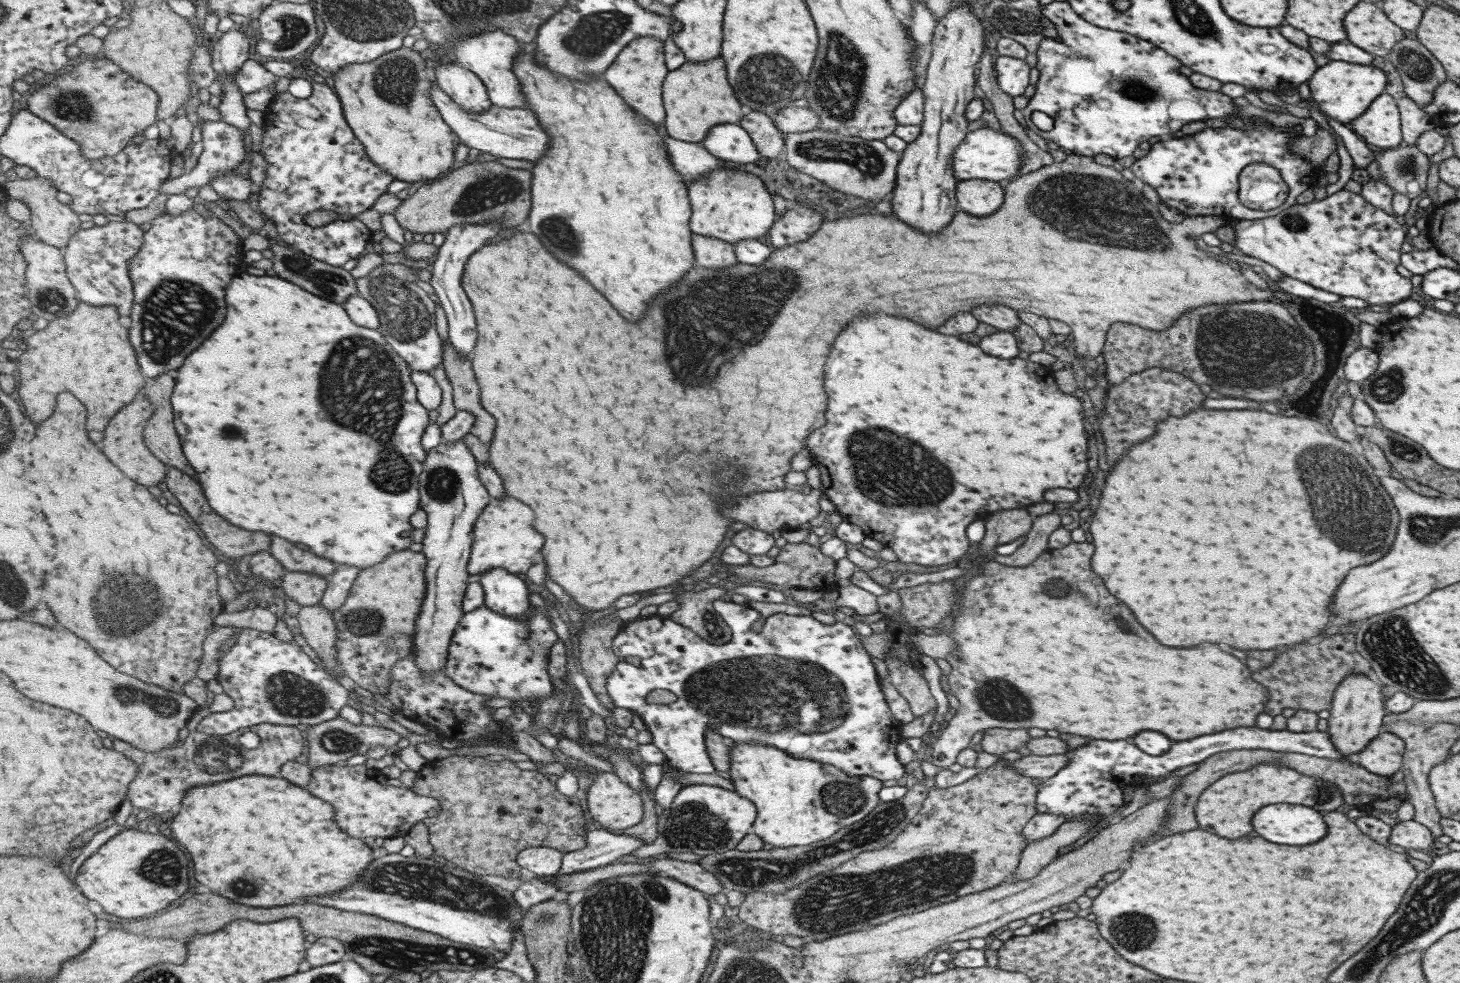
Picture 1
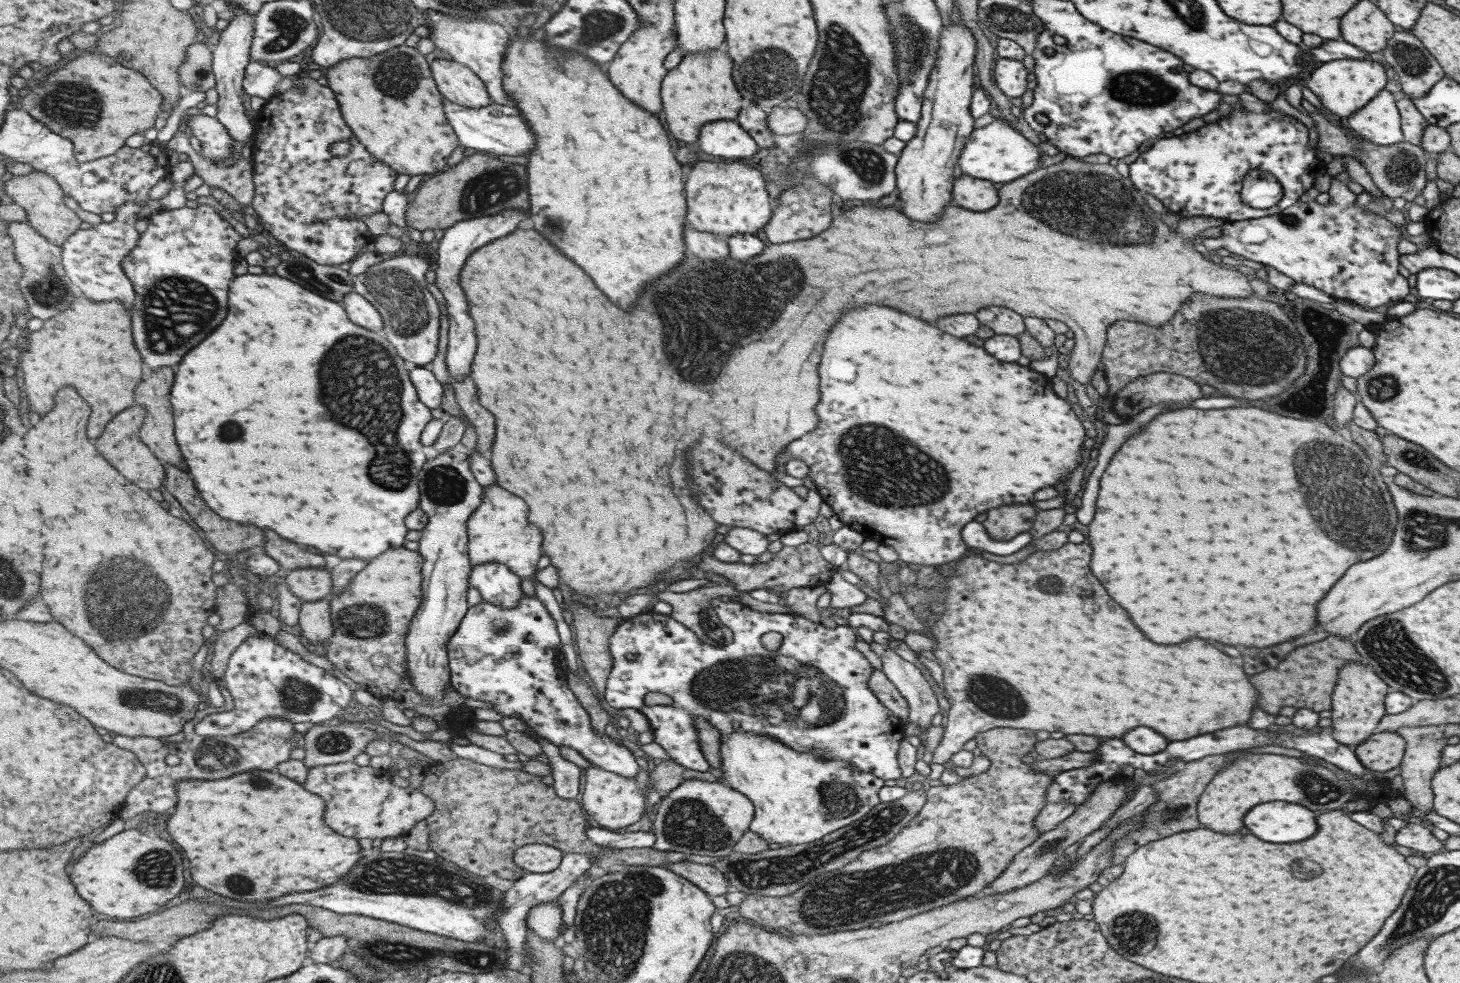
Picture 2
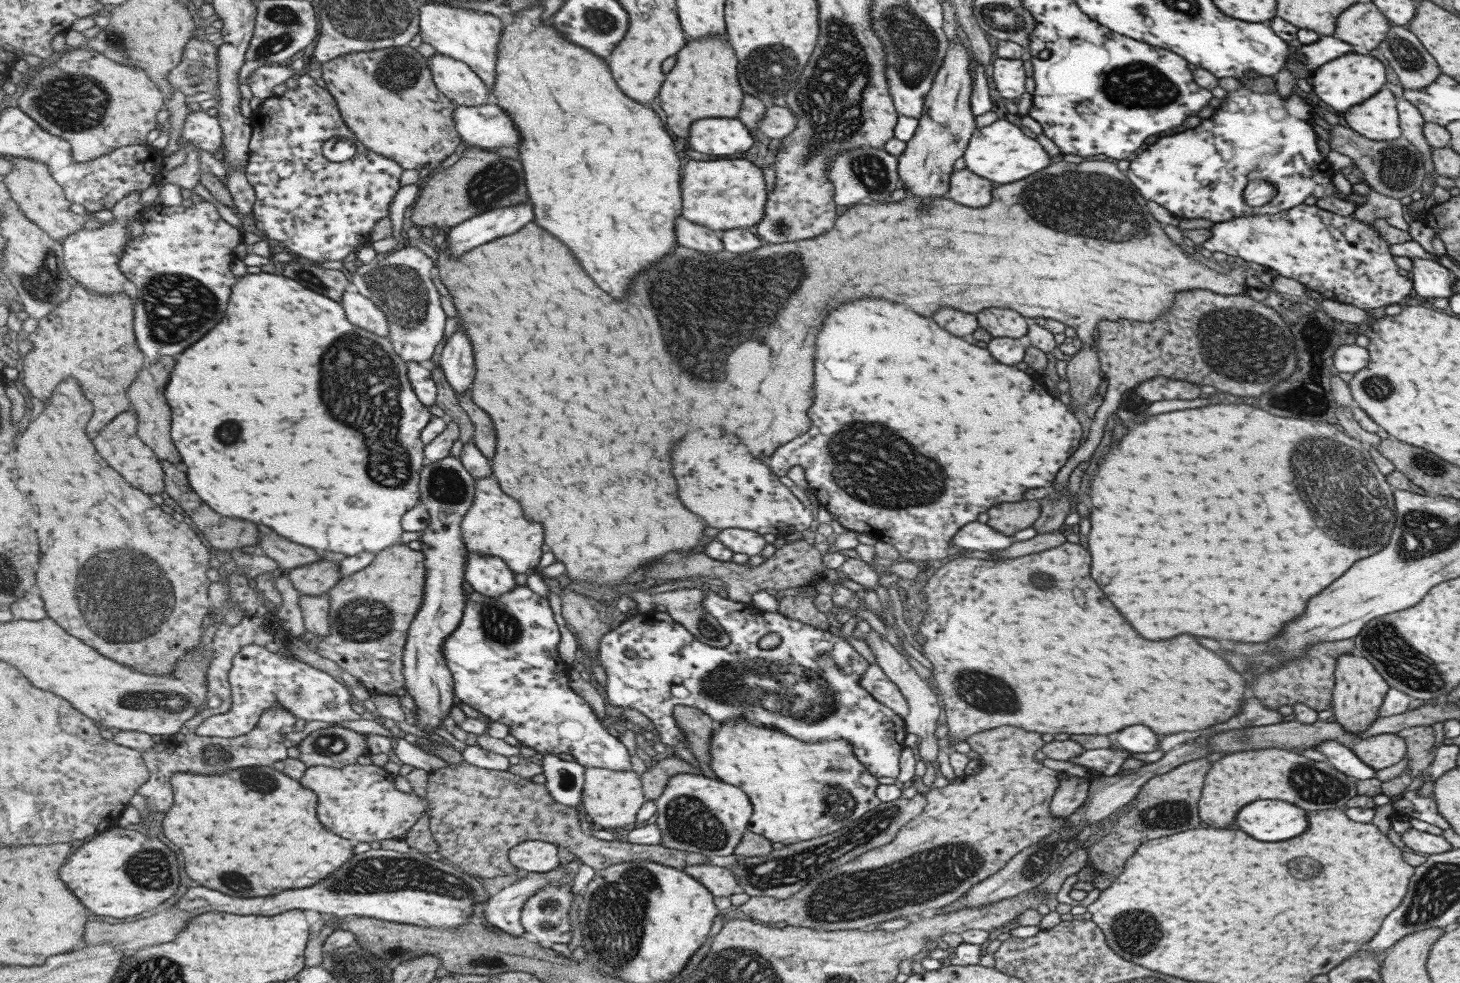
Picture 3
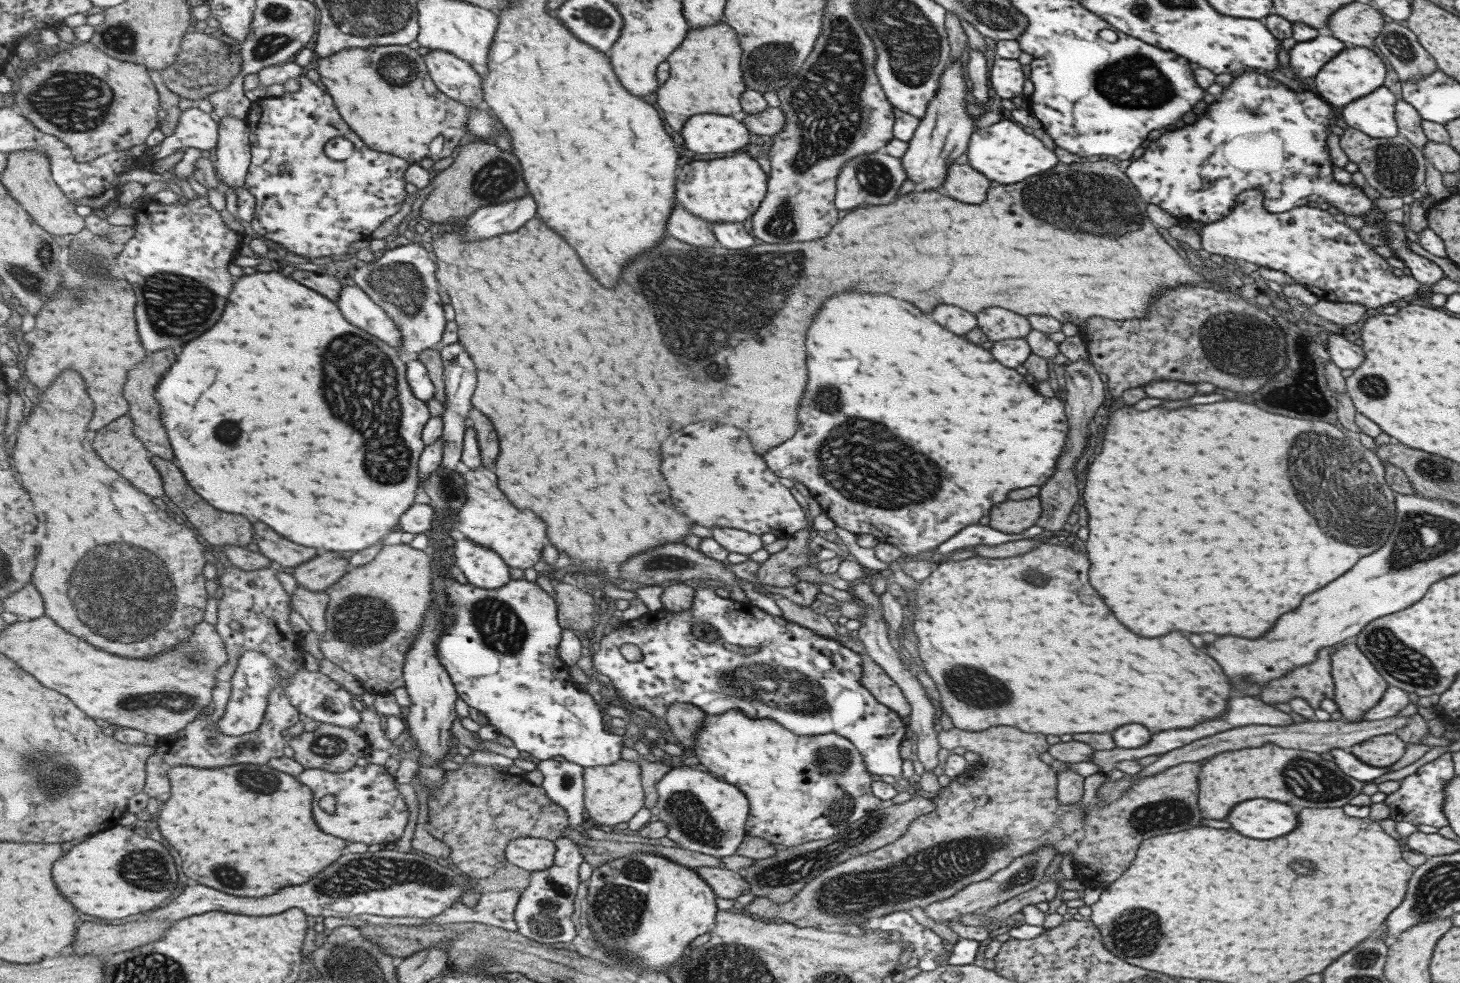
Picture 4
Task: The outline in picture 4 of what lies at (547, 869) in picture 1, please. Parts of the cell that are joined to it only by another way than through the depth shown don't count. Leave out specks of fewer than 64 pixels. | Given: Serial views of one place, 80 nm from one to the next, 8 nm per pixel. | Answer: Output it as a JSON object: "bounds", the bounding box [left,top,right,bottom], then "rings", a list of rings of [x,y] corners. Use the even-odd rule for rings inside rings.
{"bounds":[507,837,556,872],"rings":[[[525,837],[510,842],[507,847],[507,858],[509,863],[535,872],[553,867],[556,852],[555,841]]]}

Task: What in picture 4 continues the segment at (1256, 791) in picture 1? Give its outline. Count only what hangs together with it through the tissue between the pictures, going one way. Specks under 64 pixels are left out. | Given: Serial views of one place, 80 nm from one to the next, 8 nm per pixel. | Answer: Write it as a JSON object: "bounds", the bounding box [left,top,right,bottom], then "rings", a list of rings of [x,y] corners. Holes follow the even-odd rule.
{"bounds":[1197,744,1363,820],"rings":[[[1263,744],[1259,748],[1223,752],[1201,764],[1197,806],[1201,818],[1213,820],[1223,820],[1231,806],[1251,798],[1267,798],[1299,808],[1339,808],[1357,796],[1361,788],[1363,782],[1347,776],[1331,759],[1324,760],[1319,753]],[[1283,772],[1289,772],[1289,786]]]}

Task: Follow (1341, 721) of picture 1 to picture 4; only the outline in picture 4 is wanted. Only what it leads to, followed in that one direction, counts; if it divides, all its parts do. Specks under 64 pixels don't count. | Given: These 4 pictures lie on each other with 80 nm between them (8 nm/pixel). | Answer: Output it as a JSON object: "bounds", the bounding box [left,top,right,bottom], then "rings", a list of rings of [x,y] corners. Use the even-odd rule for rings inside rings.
{"bounds":[1330,640,1388,721],"rings":[[[1352,640],[1335,646],[1335,650],[1330,654],[1330,673],[1334,685],[1332,700],[1337,705],[1337,712],[1340,713],[1343,721],[1363,721],[1363,714],[1377,706],[1388,688],[1383,677],[1373,668],[1370,660],[1359,652]]]}

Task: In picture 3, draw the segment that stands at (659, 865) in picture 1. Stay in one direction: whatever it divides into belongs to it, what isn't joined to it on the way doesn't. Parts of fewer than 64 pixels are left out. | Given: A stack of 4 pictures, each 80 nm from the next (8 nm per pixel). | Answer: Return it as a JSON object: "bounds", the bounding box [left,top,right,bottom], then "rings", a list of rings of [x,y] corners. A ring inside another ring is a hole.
{"bounds":[682,863,742,897],"rings":[[[705,863],[686,866],[682,871],[687,872],[691,878],[697,879],[712,896],[729,897],[731,894],[742,892],[740,884],[727,867]]]}

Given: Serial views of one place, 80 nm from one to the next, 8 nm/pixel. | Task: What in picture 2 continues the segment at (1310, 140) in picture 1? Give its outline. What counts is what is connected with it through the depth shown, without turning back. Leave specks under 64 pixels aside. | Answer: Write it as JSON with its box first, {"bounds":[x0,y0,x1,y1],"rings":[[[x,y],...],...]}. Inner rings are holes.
{"bounds":[1307,113,1427,201],"rings":[[[1307,113],[1314,122],[1318,139],[1316,144],[1312,144],[1315,151],[1327,152],[1331,155],[1343,155],[1356,158],[1371,177],[1373,184],[1382,192],[1393,200],[1397,197],[1403,198],[1405,201],[1413,201],[1415,196],[1421,193],[1421,189],[1425,186],[1424,164],[1427,162],[1427,153],[1423,153],[1423,149],[1419,146],[1413,146],[1403,140],[1398,143],[1379,146],[1365,139],[1348,137],[1346,132],[1334,123],[1330,123],[1317,113]]]}

